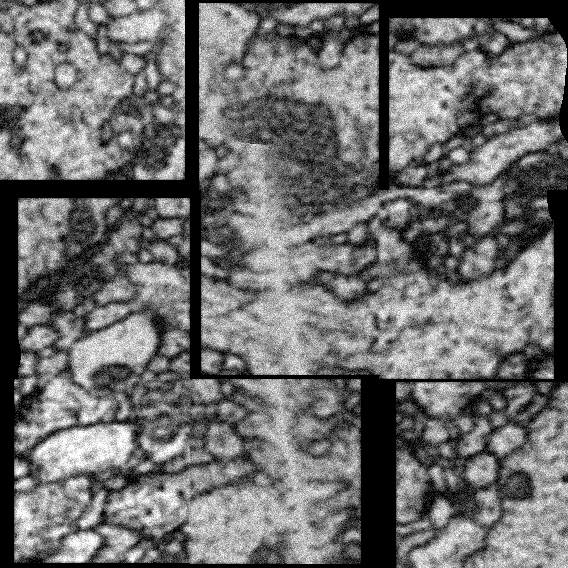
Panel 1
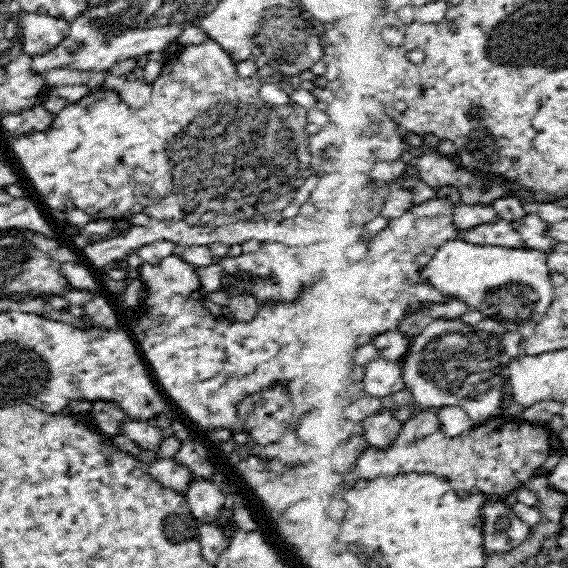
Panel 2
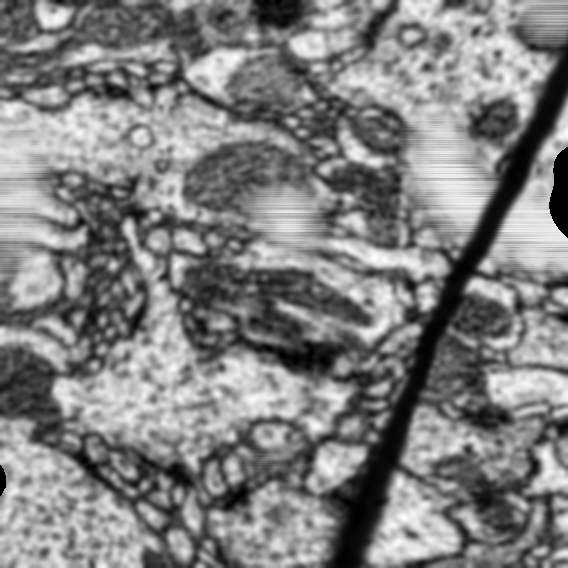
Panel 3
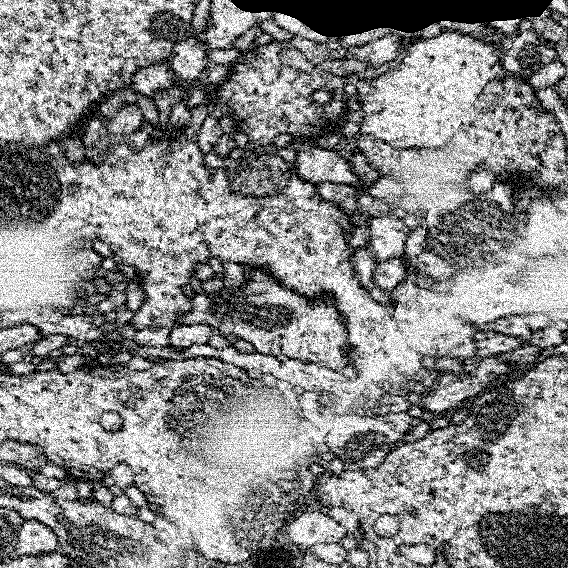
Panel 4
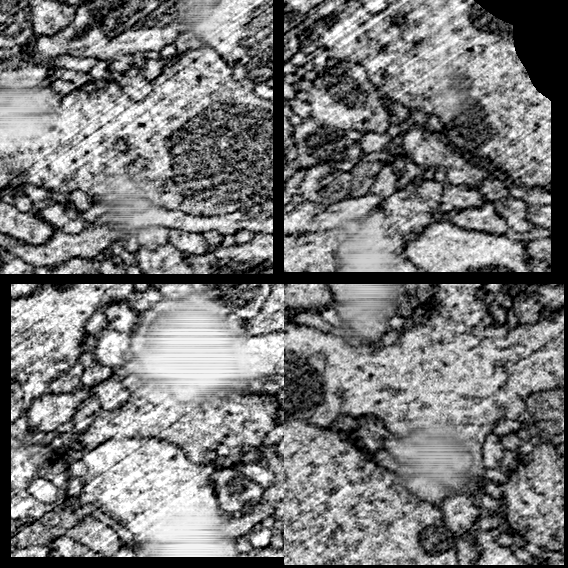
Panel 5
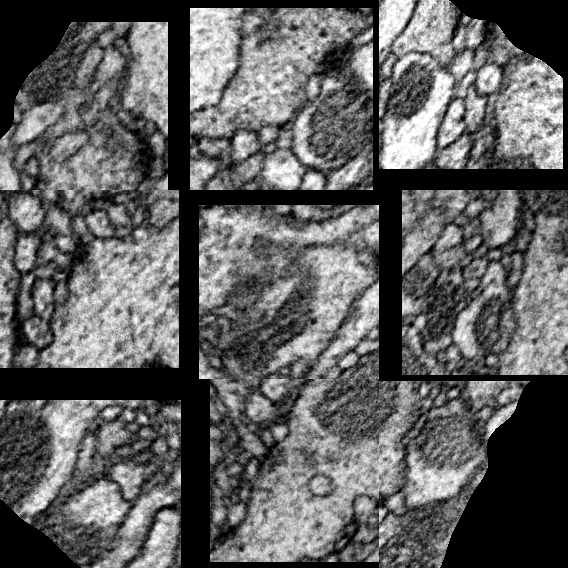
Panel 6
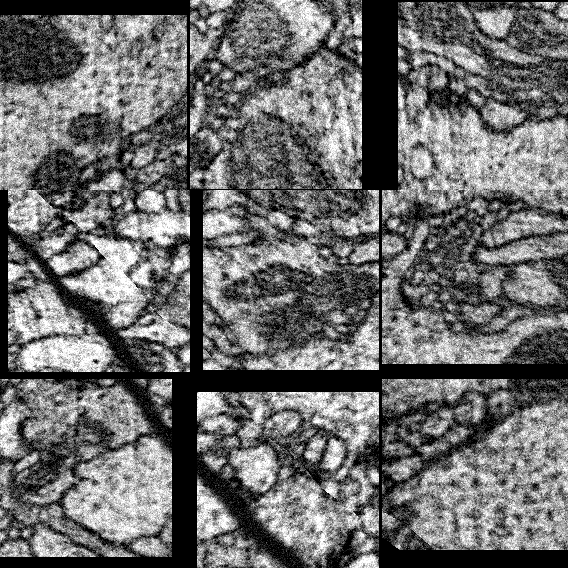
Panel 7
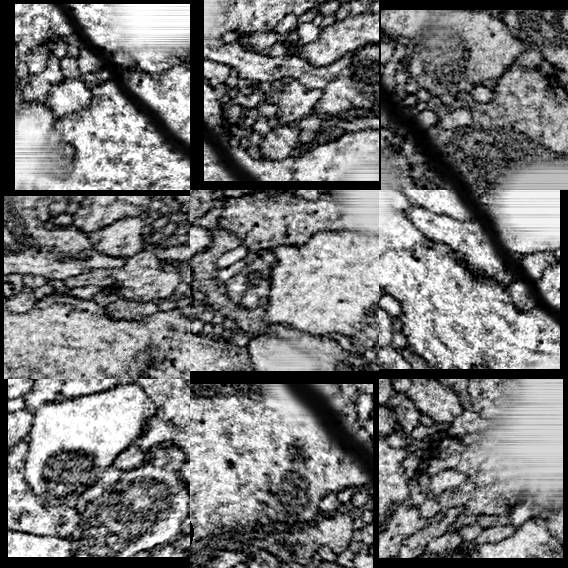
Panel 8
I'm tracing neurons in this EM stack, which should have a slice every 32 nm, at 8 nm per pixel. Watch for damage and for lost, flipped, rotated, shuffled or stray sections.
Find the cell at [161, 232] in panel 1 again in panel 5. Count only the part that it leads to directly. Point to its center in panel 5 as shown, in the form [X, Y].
[375, 142]

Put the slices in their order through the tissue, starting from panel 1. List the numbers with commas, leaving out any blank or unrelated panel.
1, 8, 2, 5, 4, 6, 3, 7

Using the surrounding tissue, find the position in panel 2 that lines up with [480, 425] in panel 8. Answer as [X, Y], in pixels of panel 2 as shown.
[273, 452]

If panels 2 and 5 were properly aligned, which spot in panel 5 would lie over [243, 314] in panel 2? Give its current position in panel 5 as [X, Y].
[526, 314]

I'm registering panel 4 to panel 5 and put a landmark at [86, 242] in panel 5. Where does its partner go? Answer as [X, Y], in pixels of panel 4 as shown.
[78, 329]

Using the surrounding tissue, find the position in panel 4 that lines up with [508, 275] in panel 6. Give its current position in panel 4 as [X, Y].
[406, 432]

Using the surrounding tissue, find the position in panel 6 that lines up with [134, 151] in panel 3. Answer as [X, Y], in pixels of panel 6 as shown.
[304, 481]

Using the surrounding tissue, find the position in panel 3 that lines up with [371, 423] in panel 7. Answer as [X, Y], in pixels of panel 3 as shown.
[177, 440]

